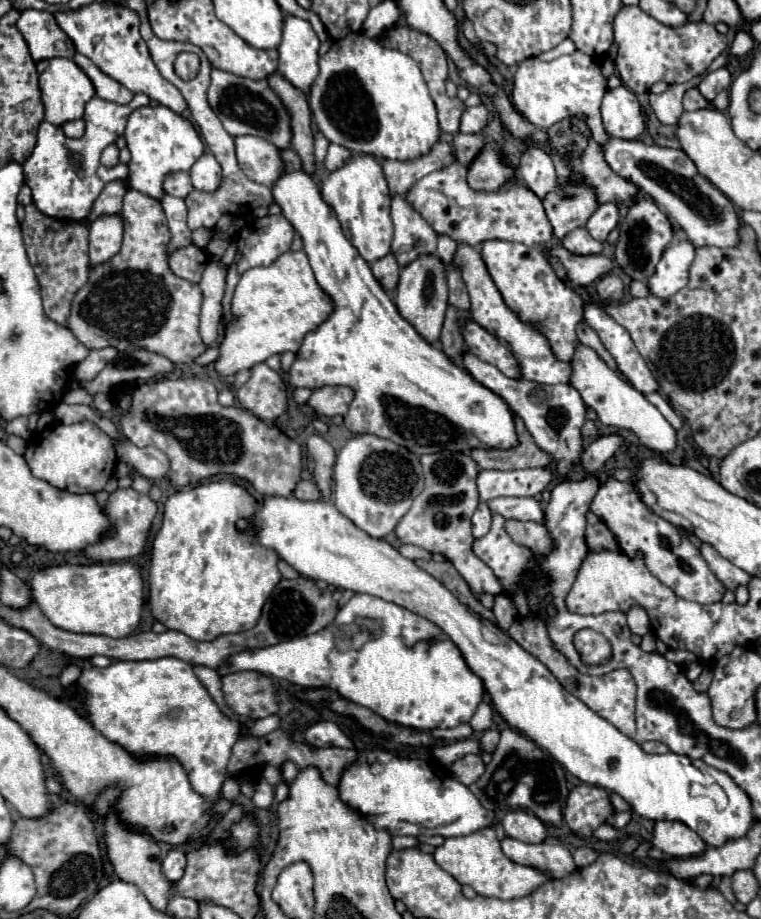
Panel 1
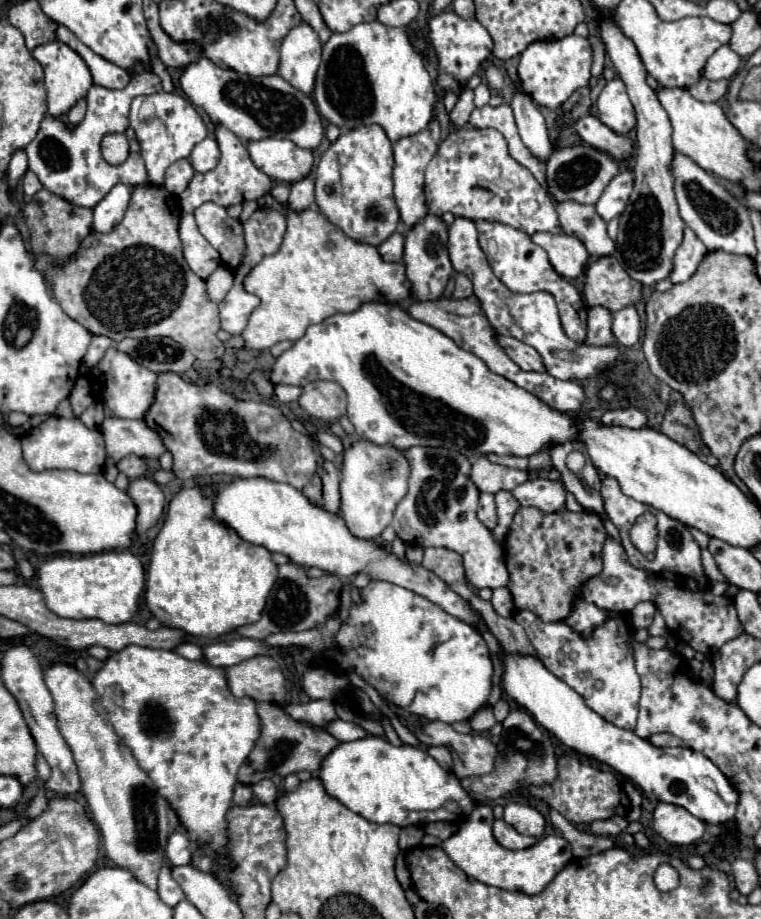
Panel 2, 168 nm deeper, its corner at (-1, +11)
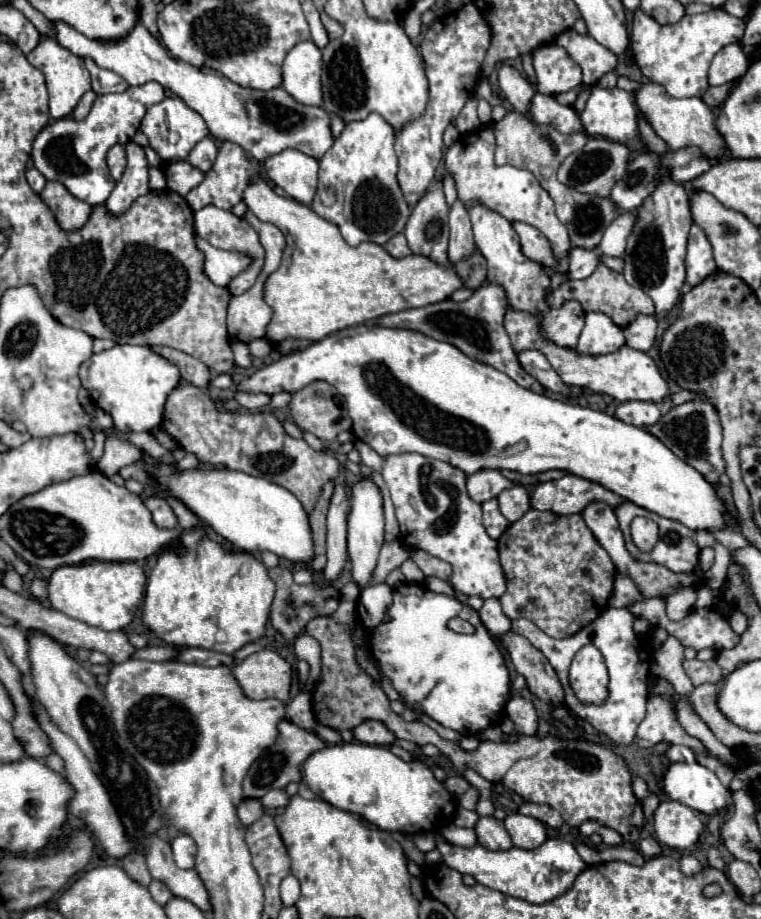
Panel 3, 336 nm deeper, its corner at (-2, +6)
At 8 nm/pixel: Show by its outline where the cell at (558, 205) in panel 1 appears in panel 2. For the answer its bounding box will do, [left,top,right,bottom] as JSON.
[547,143,619,205]

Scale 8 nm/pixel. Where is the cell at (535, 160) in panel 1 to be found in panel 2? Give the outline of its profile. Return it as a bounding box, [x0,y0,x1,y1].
[511,91,553,161]

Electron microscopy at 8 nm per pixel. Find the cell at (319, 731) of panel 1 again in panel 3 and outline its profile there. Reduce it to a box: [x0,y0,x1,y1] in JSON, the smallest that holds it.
[354,720,394,746]

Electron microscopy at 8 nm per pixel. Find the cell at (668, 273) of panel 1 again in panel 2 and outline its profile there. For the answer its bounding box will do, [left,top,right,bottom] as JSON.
[669,227,707,283]

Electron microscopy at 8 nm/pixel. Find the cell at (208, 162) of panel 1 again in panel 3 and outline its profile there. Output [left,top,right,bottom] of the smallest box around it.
[188,138,216,172]

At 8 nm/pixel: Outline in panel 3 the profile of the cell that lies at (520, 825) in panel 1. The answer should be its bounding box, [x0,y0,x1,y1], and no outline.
[504,814,546,848]

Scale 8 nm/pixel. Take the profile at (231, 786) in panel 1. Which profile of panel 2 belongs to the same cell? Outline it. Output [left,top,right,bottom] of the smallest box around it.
[233,783,253,807]

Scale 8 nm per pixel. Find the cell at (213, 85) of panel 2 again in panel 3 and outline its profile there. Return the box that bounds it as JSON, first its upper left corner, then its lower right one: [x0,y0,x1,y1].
[54,22,334,162]

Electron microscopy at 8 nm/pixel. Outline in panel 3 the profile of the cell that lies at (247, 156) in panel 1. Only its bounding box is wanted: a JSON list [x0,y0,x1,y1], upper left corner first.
[264,150,318,204]

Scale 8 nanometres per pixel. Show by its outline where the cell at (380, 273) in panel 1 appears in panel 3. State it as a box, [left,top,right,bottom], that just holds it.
[384,234,410,258]

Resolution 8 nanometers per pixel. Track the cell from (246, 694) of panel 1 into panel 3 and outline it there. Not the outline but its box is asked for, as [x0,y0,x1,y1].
[234,650,292,702]

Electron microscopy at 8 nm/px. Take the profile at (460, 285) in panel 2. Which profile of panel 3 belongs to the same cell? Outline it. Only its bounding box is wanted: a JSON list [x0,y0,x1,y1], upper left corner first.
[454,252,486,290]

